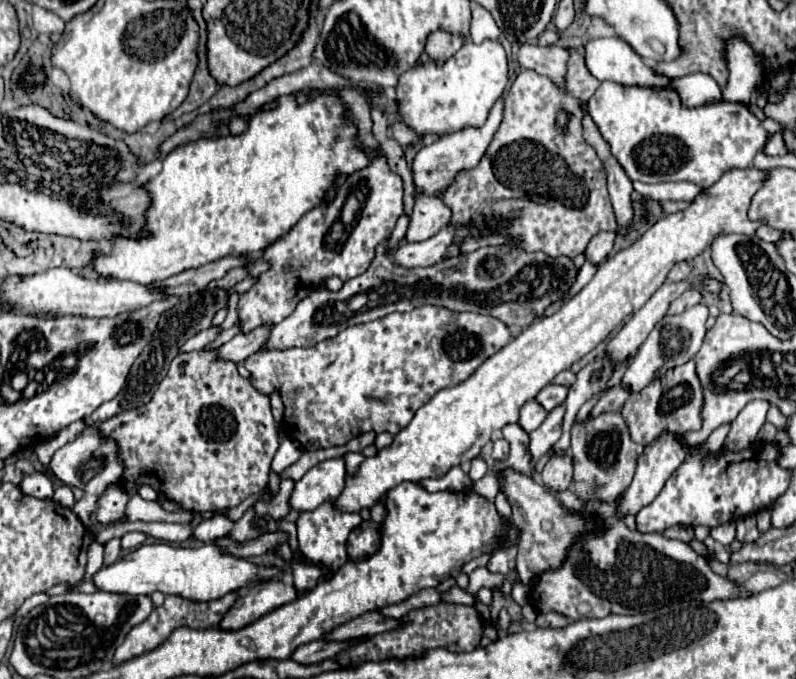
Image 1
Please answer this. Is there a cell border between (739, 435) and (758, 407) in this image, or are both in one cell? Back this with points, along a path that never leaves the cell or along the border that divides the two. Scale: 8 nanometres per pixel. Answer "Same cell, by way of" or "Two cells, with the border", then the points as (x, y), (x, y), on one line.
Same cell, by way of (750, 429)

